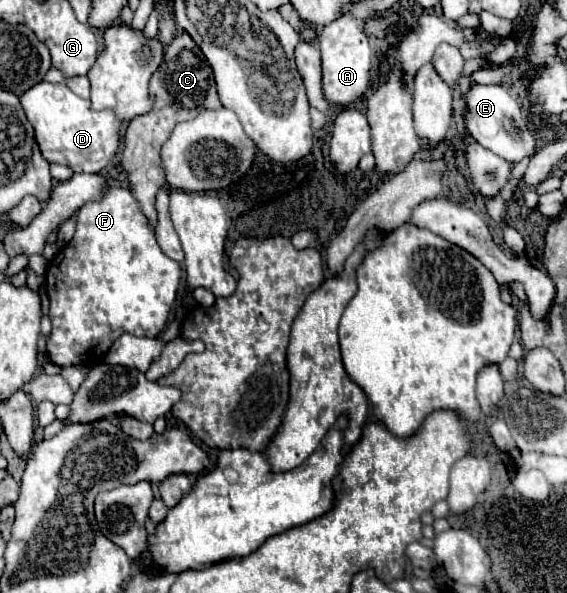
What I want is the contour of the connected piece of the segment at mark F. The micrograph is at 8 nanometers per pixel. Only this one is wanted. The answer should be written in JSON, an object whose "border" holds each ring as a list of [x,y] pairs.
{"border":[[[109,188],[101,200],[91,200],[83,204],[77,212],[77,230],[73,240],[59,250],[59,254],[49,262],[47,268],[47,294],[51,300],[51,338],[47,340],[49,360],[61,368],[65,366],[93,366],[103,362],[113,342],[129,332],[135,336],[159,336],[169,320],[173,304],[177,300],[181,284],[181,266],[167,258],[153,230],[149,228],[145,216],[141,214],[129,188]]]}

